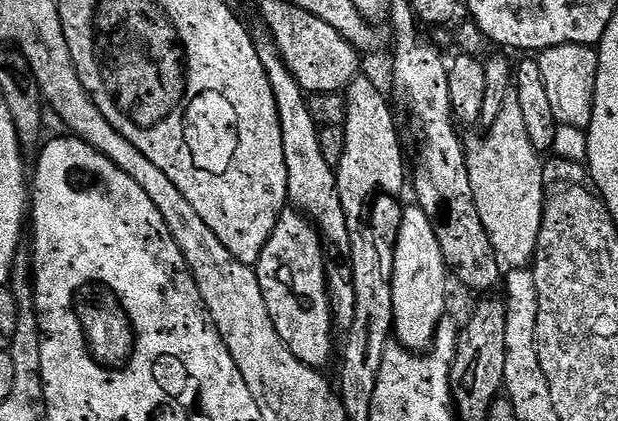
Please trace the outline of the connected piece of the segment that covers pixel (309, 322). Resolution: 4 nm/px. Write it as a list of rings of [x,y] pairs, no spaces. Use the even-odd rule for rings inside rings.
[[[296,209],[284,210],[259,256],[255,269],[259,288],[263,288],[263,300],[267,300],[267,312],[273,317],[279,336],[283,336],[283,344],[287,344],[287,348],[291,348],[293,355],[303,364],[325,368],[333,354],[335,323],[333,310],[329,306],[329,285],[325,283],[325,247],[321,244],[317,227]]]

